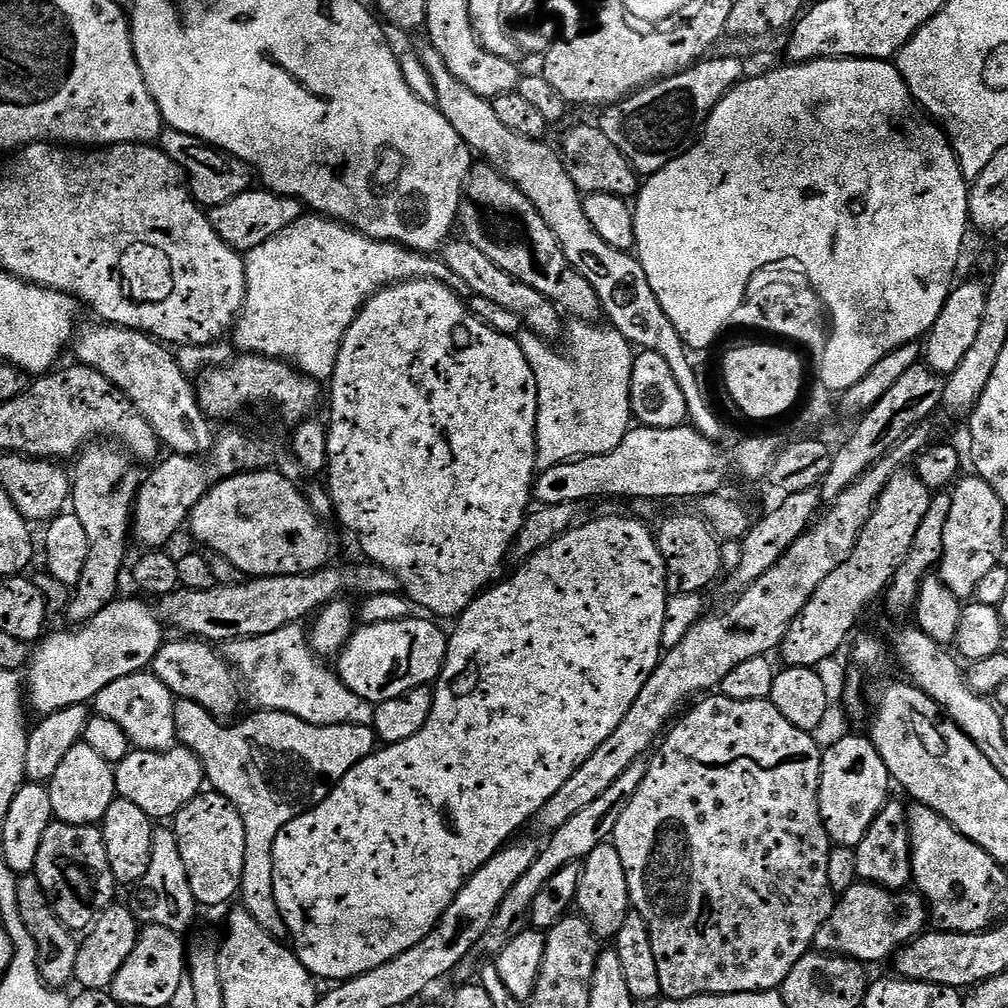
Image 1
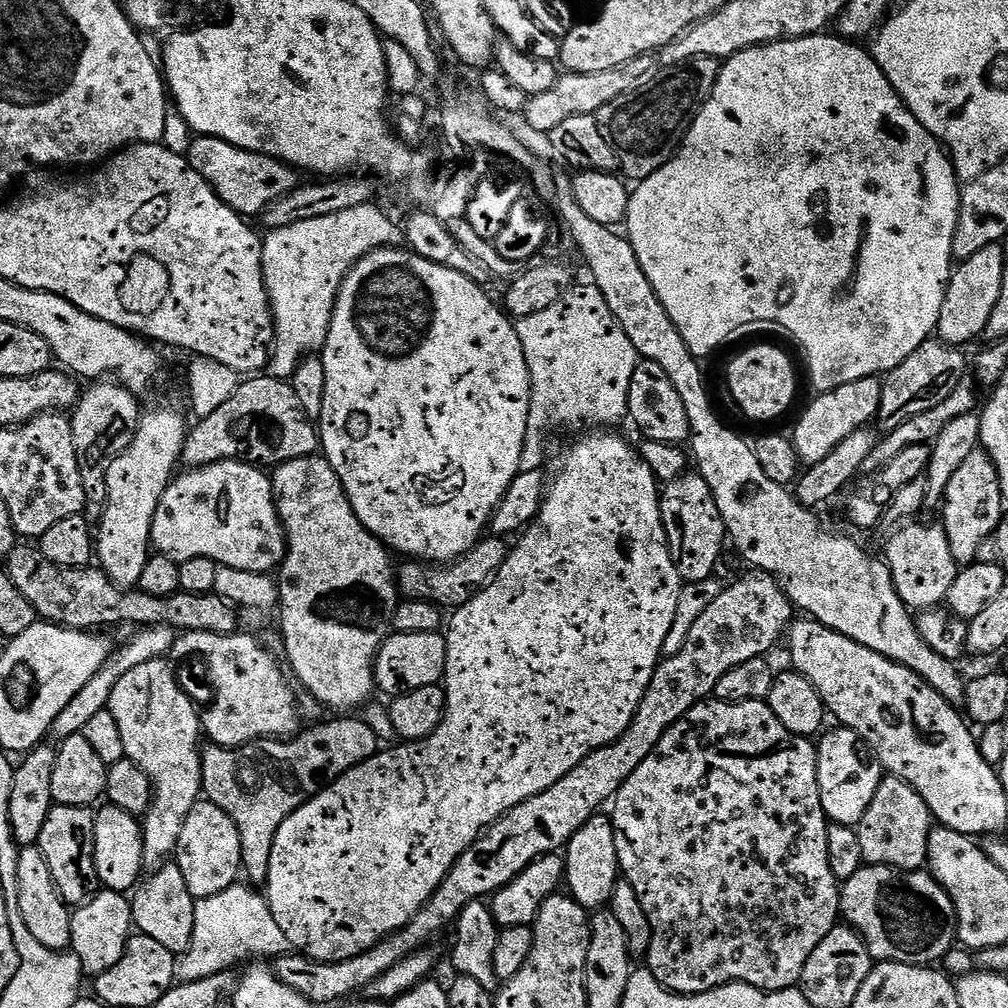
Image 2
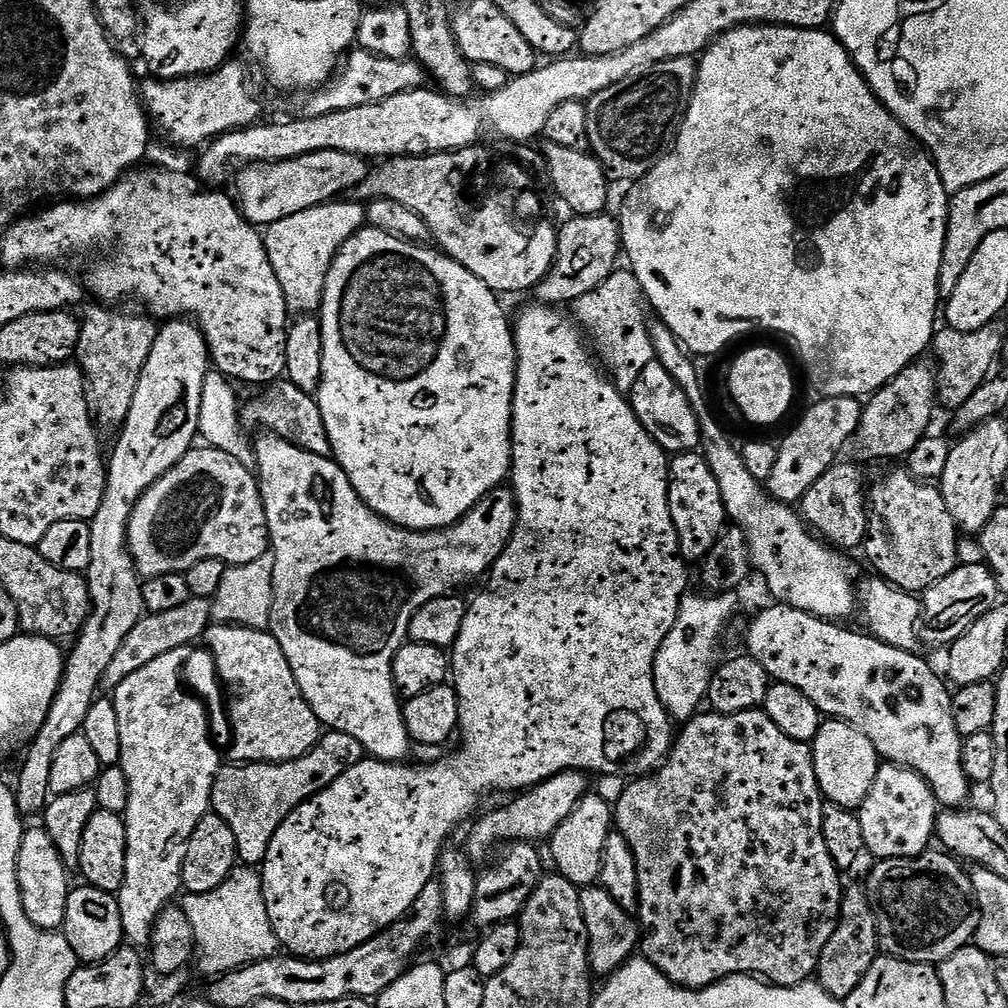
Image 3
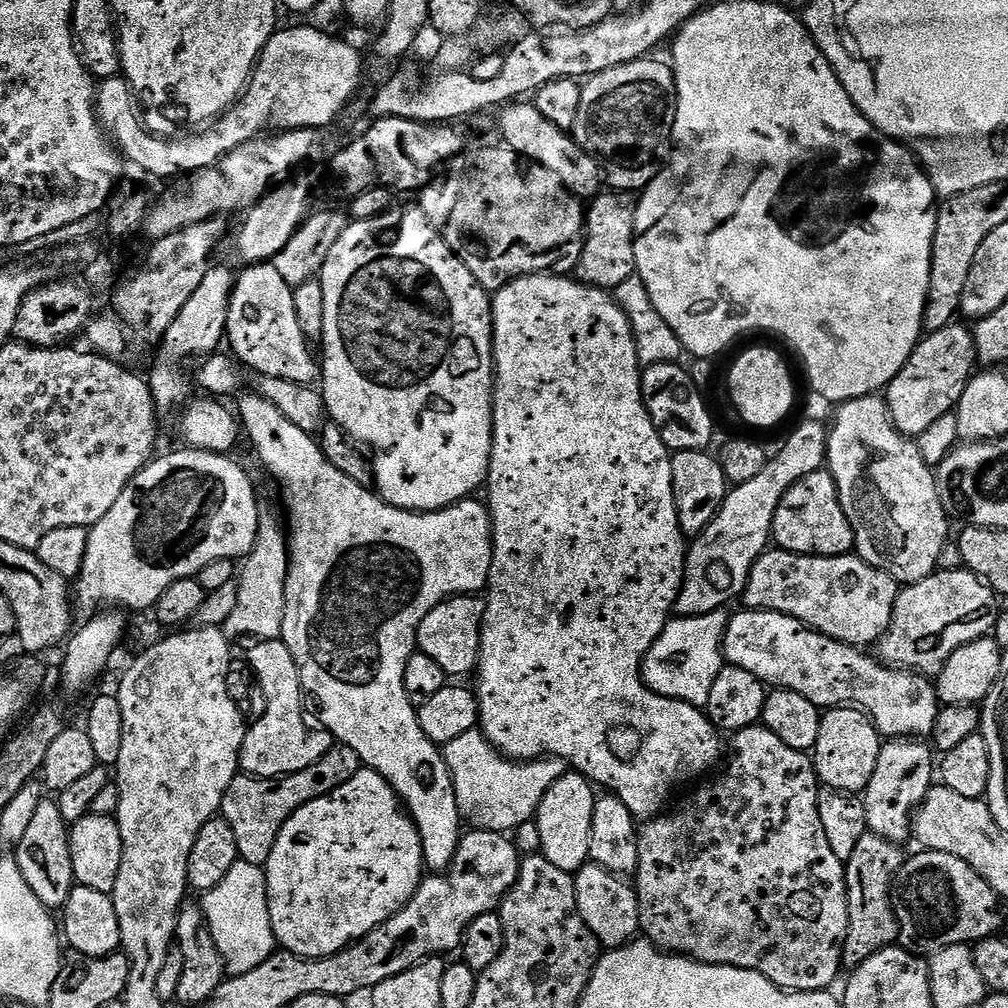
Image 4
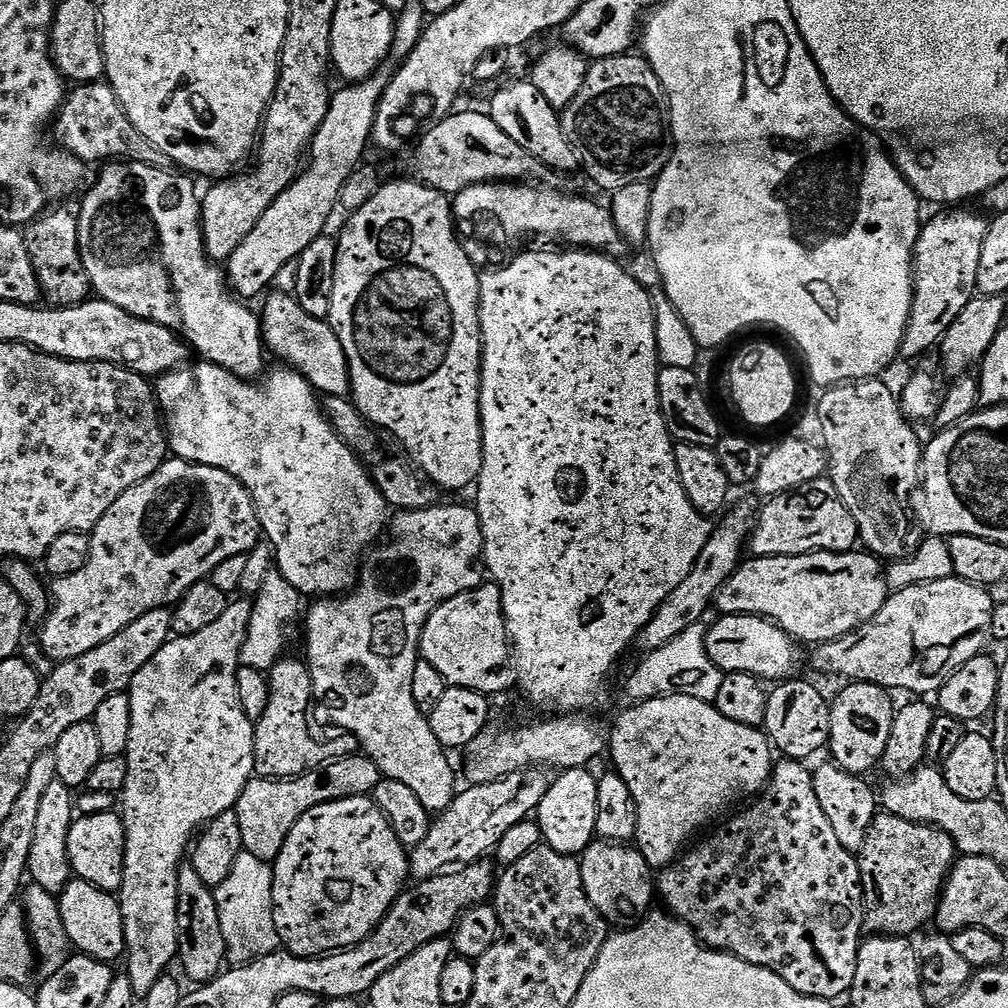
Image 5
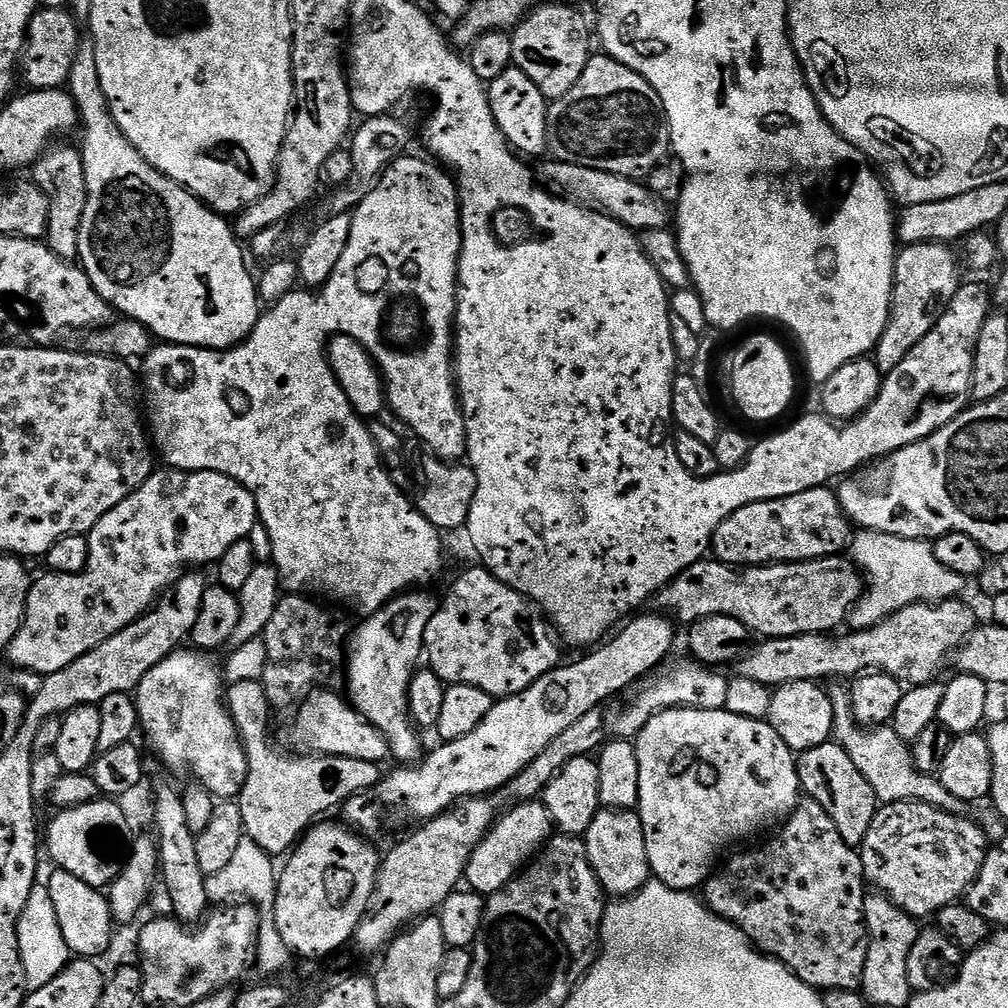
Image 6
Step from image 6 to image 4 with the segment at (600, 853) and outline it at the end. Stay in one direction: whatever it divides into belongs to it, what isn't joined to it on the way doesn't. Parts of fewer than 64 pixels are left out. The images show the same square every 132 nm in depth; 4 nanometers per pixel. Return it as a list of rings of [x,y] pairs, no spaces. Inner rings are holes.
[[[589,862],[575,873],[574,879],[578,914],[582,914],[582,922],[590,926],[597,942],[611,950],[637,939],[640,932],[640,903],[635,887],[625,877],[615,876],[610,870]]]

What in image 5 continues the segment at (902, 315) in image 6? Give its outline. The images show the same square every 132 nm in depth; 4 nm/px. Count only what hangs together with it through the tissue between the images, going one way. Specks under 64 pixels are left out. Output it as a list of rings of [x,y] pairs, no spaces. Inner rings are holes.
[[[956,206],[951,210],[940,210],[932,221],[925,223],[916,239],[916,249],[912,251],[912,305],[910,318],[900,343],[899,359],[916,360],[939,345],[941,338],[954,326],[954,318],[966,310],[973,296],[977,295],[978,262],[982,262],[982,246],[986,242],[989,221],[983,220],[976,212],[967,212],[967,207]]]

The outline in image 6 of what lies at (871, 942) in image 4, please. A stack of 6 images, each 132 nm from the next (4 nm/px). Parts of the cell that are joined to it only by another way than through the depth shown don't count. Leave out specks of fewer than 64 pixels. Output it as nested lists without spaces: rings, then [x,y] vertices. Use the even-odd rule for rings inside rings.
[[[909,802],[906,804],[886,804],[877,811],[874,822],[866,834],[864,843],[859,849],[860,861],[864,863],[864,874],[869,885],[872,884],[880,892],[885,892],[887,899],[895,904],[902,912],[908,913],[909,917],[921,918],[920,916],[935,917],[943,908],[957,903],[972,887],[976,880],[976,875],[980,873],[980,867],[984,864],[984,859],[990,851],[990,841],[984,834],[984,829],[979,823],[974,824],[965,815],[956,816],[953,812],[943,812],[940,808],[935,808],[933,804],[917,804]]]

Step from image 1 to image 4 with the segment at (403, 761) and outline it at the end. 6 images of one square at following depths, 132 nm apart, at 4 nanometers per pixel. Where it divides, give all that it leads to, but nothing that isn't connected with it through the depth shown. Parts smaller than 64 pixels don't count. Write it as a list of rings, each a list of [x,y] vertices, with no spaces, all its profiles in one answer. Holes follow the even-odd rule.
[[[541,274],[539,276],[523,276],[517,280],[510,281],[506,286],[502,286],[491,297],[492,302],[492,362],[494,365],[494,391],[492,393],[492,461],[488,467],[488,500],[486,507],[488,515],[492,518],[492,565],[488,575],[488,586],[486,592],[486,603],[484,606],[484,625],[480,631],[480,662],[478,665],[478,675],[475,677],[474,691],[476,699],[480,701],[480,722],[479,729],[488,737],[489,742],[495,746],[502,755],[510,760],[538,760],[541,758],[555,758],[566,760],[569,765],[580,775],[592,781],[593,785],[607,790],[611,795],[618,796],[622,802],[631,810],[637,821],[643,822],[651,820],[653,816],[659,816],[665,811],[668,799],[672,796],[672,791],[676,788],[676,783],[684,784],[687,780],[692,780],[695,776],[700,776],[703,772],[708,772],[720,760],[720,751],[725,751],[726,744],[722,739],[721,733],[709,722],[707,715],[701,709],[692,704],[687,704],[681,700],[671,700],[665,696],[660,696],[657,692],[652,692],[644,684],[642,669],[644,667],[644,655],[654,646],[654,642],[662,634],[662,630],[668,624],[673,615],[676,599],[680,593],[681,586],[684,585],[684,558],[686,555],[686,537],[680,523],[678,522],[678,510],[676,509],[676,499],[674,498],[674,486],[672,485],[672,457],[673,453],[662,442],[654,422],[644,405],[644,395],[642,394],[642,365],[638,358],[638,346],[632,333],[632,323],[630,318],[622,310],[622,306],[617,302],[615,295],[611,291],[603,288],[595,288],[594,285],[580,283],[577,279],[568,274]],[[362,766],[358,770],[358,774],[354,774],[354,778],[350,778],[350,782],[338,786],[333,792],[322,798],[314,798],[314,802],[306,802],[306,806],[299,808],[284,823],[278,834],[278,842],[274,842],[274,850],[270,850],[266,871],[268,873],[268,909],[277,945],[283,951],[291,952],[294,956],[301,956],[304,960],[321,960],[338,954],[343,948],[352,947],[357,940],[373,932],[378,925],[386,923],[394,914],[398,914],[398,910],[407,906],[408,899],[416,893],[416,888],[420,885],[426,869],[420,831],[416,829],[416,823],[402,807],[400,797],[388,785],[386,778],[382,778],[382,774],[378,774],[373,768]]]

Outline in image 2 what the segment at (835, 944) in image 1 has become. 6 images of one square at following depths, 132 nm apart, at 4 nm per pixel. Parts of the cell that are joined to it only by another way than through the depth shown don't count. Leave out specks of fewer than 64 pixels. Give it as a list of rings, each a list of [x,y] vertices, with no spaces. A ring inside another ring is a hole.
[[[877,864],[862,867],[854,878],[843,881],[840,914],[847,927],[860,933],[876,962],[932,966],[958,944],[954,902],[928,870],[902,872]]]

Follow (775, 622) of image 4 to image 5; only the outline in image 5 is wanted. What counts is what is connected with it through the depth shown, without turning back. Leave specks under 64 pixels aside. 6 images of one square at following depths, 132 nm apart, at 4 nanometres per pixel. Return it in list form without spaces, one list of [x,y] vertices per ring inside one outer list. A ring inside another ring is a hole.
[[[725,616],[719,617],[720,621],[716,625],[708,628],[706,638],[706,650],[710,654],[710,662],[719,668],[721,672],[741,672],[757,676],[761,682],[783,682],[793,679],[800,668],[800,648],[801,645],[786,630],[782,630],[777,624],[763,616]]]

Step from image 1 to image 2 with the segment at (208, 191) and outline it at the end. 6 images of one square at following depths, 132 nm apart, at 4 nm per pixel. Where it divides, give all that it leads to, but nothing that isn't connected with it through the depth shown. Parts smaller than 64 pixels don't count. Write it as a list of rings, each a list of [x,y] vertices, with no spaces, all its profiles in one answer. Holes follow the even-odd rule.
[[[197,135],[195,139],[186,149],[188,165],[198,170],[198,174],[202,174],[202,178],[206,178],[206,182],[220,195],[222,202],[242,217],[259,217],[271,204],[298,187],[297,169],[273,156],[239,148],[217,136]]]

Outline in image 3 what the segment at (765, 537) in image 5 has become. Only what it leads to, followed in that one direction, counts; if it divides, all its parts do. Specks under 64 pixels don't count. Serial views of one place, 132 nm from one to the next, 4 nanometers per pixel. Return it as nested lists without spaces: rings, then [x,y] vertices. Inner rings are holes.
[[[837,462],[810,486],[802,501],[802,515],[817,537],[840,550],[859,549],[868,539],[868,498],[864,476],[852,464]]]

